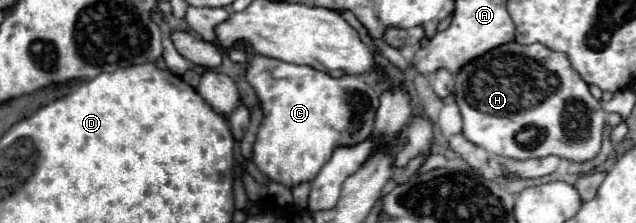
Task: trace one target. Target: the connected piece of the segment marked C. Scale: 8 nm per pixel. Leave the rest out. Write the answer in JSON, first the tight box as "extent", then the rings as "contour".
{"extent":[247,55,379,189],"contour":[[[251,55],[247,67],[247,81],[257,91],[257,97],[263,107],[263,121],[259,125],[257,141],[253,145],[253,161],[263,175],[289,189],[313,181],[319,169],[331,159],[331,153],[337,147],[359,145],[367,141],[373,133],[375,111],[379,109],[379,93],[359,75],[347,75],[335,79],[309,65],[291,65],[277,59]]]}

